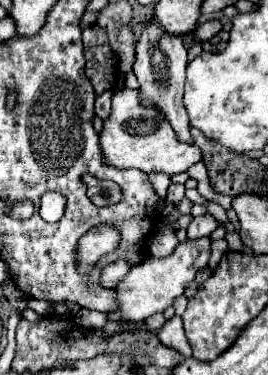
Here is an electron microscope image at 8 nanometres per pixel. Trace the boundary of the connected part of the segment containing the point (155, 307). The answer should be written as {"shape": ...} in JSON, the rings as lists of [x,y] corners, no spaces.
{"shape":[[[200,238],[200,240],[186,240],[176,246],[176,250],[166,256],[166,258],[154,258],[148,256],[142,264],[134,266],[126,278],[116,286],[118,290],[118,300],[120,300],[120,312],[110,312],[110,320],[132,320],[140,322],[146,320],[148,316],[154,316],[158,312],[164,312],[168,306],[174,304],[178,296],[184,294],[186,286],[194,282],[196,274],[208,266],[210,258],[210,240]]]}

